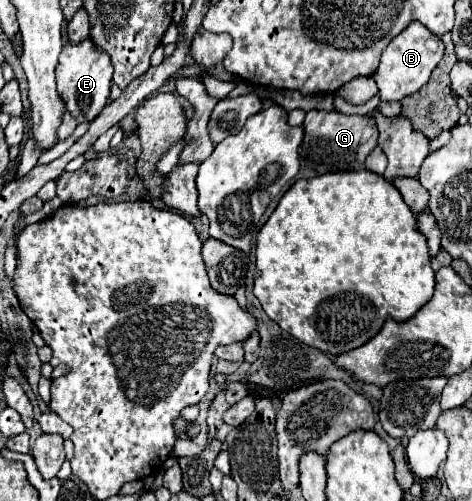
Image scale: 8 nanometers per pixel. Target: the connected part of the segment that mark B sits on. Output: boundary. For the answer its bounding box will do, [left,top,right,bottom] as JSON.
[373,22,443,100]

